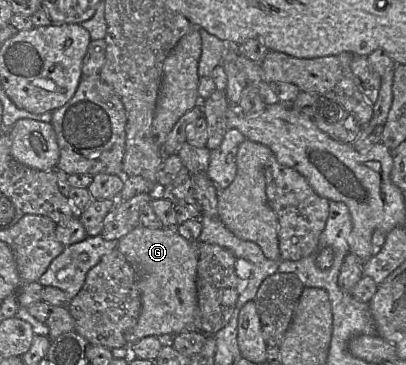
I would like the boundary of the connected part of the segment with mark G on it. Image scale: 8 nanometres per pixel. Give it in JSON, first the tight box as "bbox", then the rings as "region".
{"bbox":[119,226,200,345],"region":[[[137,226],[119,240],[120,253],[134,268],[141,295],[142,308],[137,324],[125,333],[129,345],[144,337],[166,338],[186,331],[200,331],[200,310],[197,300],[198,242],[181,237],[176,228]]]}

